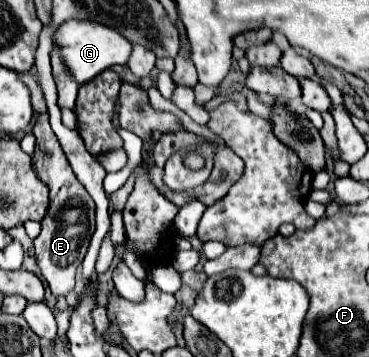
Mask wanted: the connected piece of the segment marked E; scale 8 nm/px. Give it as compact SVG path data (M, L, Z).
M37 116L33 126L37 148L33 156L35 174L37 178L47 184L49 188L49 210L47 218L41 220L41 234L33 240L35 242L35 258L41 268L43 278L49 282L49 288L55 296L67 296L75 288L75 270L81 264L89 238L95 232L95 202L87 194L85 186L77 180L71 170L71 164L49 126L49 116Z

